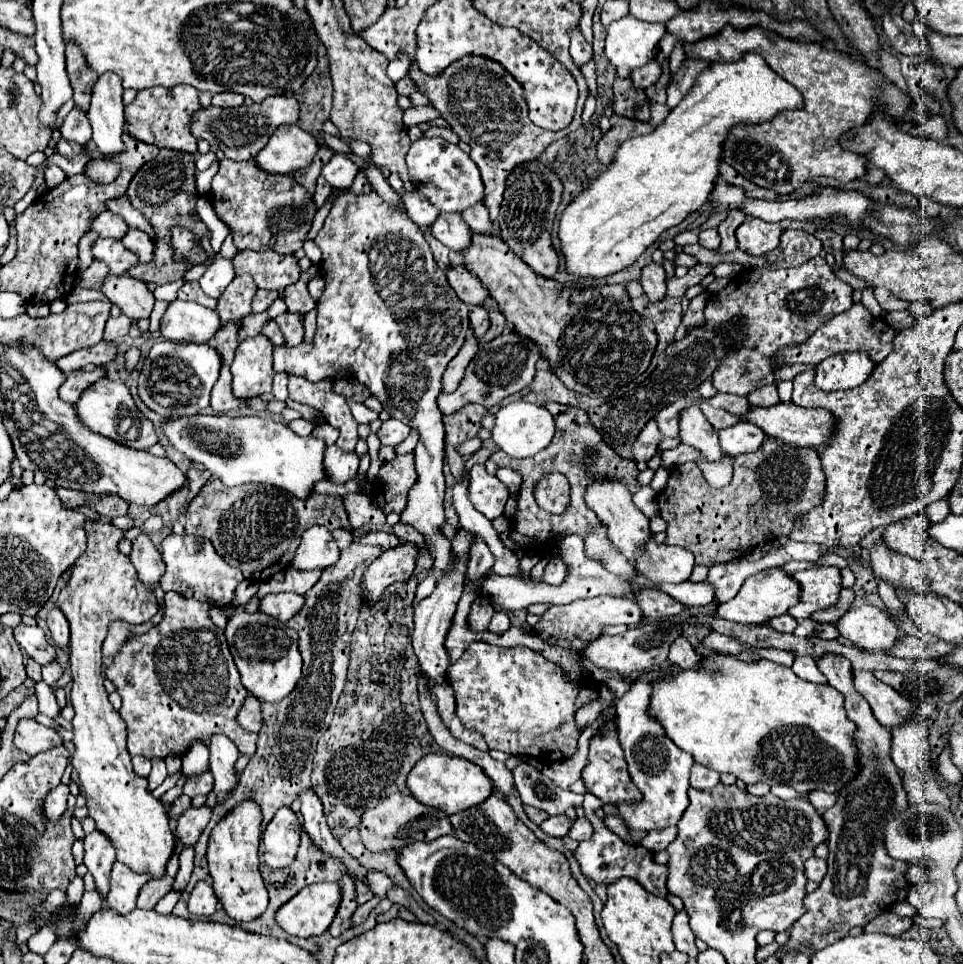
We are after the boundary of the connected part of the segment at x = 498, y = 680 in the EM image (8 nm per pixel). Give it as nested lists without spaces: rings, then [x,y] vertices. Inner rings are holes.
[[[472,642],[460,660],[448,666],[448,682],[456,696],[456,714],[464,728],[476,730],[484,736],[488,748],[526,756],[540,762],[558,762],[576,754],[580,730],[576,728],[576,710],[592,700],[598,700],[598,688],[572,682],[564,676],[562,668],[546,660],[540,652],[526,646],[500,648],[486,642]]]

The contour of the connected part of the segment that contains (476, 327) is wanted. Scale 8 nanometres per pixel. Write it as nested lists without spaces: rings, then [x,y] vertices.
[[[480,306],[472,308],[472,310],[470,310],[470,326],[472,326],[474,334],[476,334],[478,338],[482,338],[482,336],[486,334],[486,330],[490,328],[488,310],[486,310],[486,308],[480,308]]]

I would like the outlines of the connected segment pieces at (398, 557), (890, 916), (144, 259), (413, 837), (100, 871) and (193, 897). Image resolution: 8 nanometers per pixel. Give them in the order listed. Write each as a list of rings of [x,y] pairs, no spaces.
[[[398,544],[396,548],[384,550],[364,572],[362,598],[364,603],[375,604],[381,599],[392,582],[408,580],[416,566],[418,548],[414,544]]]
[[[890,910],[876,916],[868,926],[864,926],[864,932],[880,932],[890,936],[900,936],[912,926],[912,918],[902,918]]]
[[[136,228],[128,230],[128,234],[122,238],[122,244],[128,250],[132,250],[142,264],[148,264],[152,260],[152,256],[154,256],[154,244],[152,244],[152,240],[148,240],[148,236],[144,232],[136,230]]]
[[[400,792],[384,798],[372,810],[366,810],[366,814],[362,816],[362,824],[360,824],[362,842],[370,852],[400,850],[406,844],[430,842],[430,840],[450,834],[450,832],[452,832],[452,824],[448,820],[446,812],[440,812],[438,808],[428,808],[428,806],[420,804],[412,794],[406,796]]]
[[[92,832],[84,838],[84,864],[88,868],[88,872],[94,876],[96,882],[96,890],[100,892],[102,898],[102,908],[108,896],[108,888],[110,888],[110,870],[112,864],[116,862],[116,852],[110,844],[110,840],[106,836],[102,836],[102,832]]]
[[[198,882],[188,900],[188,912],[194,916],[212,916],[218,910],[218,898],[208,882]]]

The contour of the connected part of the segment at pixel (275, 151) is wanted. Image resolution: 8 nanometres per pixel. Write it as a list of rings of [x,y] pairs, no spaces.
[[[298,124],[280,126],[264,150],[254,158],[256,164],[272,174],[292,174],[306,168],[318,152],[318,138]]]

